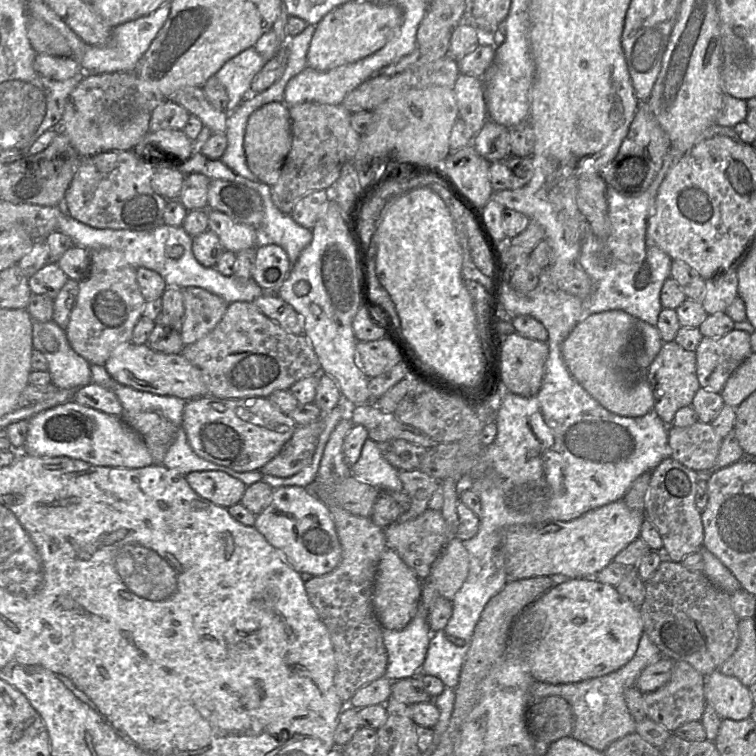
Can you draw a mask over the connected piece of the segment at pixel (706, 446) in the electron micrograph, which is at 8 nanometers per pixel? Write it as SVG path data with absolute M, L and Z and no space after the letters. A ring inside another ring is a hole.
M697 421L691 426L669 428L669 455L682 465L695 470L703 471L714 467L716 458L720 451L723 438L720 438L710 423Z

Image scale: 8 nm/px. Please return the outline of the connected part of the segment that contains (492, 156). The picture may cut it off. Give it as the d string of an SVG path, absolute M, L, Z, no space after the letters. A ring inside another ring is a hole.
M488 118L481 131L473 138L472 145L489 162L501 162L511 153L509 130Z

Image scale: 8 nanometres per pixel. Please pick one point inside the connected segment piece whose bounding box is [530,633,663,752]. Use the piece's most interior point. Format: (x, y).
(601, 716)

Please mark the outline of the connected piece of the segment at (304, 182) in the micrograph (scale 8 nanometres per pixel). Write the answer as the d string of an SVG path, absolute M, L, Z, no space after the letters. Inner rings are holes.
M304 102L289 106L291 117L292 146L285 166L277 183L271 187L272 201L278 210L289 214L296 202L307 193L326 190L330 191L339 178L342 167L354 158L361 135L350 124L351 113L342 105L329 105L316 102Z

